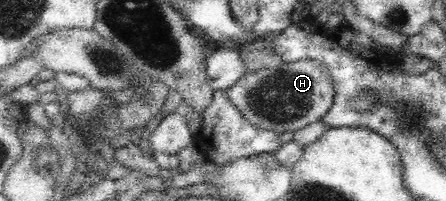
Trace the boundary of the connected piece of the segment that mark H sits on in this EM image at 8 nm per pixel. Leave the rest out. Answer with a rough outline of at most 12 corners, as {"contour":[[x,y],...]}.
{"contour":[[302,58],[226,89],[261,129],[318,122],[335,95],[330,69]]}

